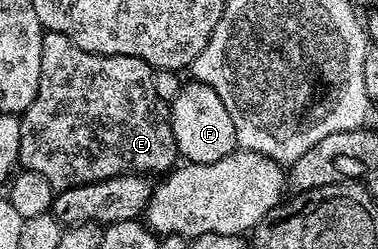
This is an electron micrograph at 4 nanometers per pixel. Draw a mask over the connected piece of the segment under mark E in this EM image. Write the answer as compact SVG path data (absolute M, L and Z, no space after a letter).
M47 31L42 40L38 96L34 96L30 108L19 115L19 165L44 176L56 192L119 174L160 176L171 171L178 162L172 115L169 103L156 87L155 76L153 66L138 56L91 54L78 48L66 36Z

